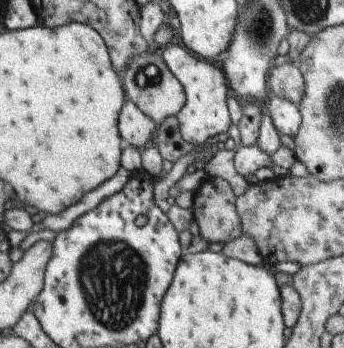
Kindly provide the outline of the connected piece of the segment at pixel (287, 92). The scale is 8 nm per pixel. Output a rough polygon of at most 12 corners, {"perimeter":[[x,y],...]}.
{"perimeter":[[286,62],[271,70],[274,96],[301,105],[306,95],[303,71]]}

